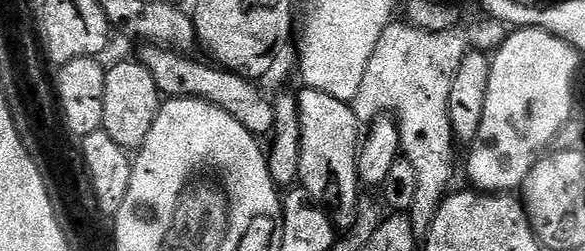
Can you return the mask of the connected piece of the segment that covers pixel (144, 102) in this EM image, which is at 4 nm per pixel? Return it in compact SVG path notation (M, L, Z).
M138 59L123 60L107 68L102 131L107 132L117 146L128 150L142 148L149 138L149 130L153 130L153 122L157 122L160 107L161 93L157 82L153 82L153 74Z

